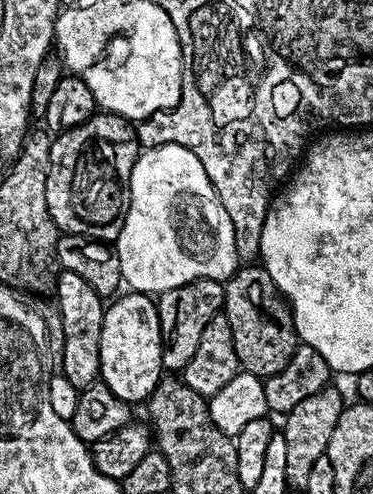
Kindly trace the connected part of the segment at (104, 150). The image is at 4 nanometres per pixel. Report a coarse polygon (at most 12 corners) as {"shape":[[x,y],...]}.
{"shape":[[95,112],[50,143],[58,230],[117,242],[135,126]]}

